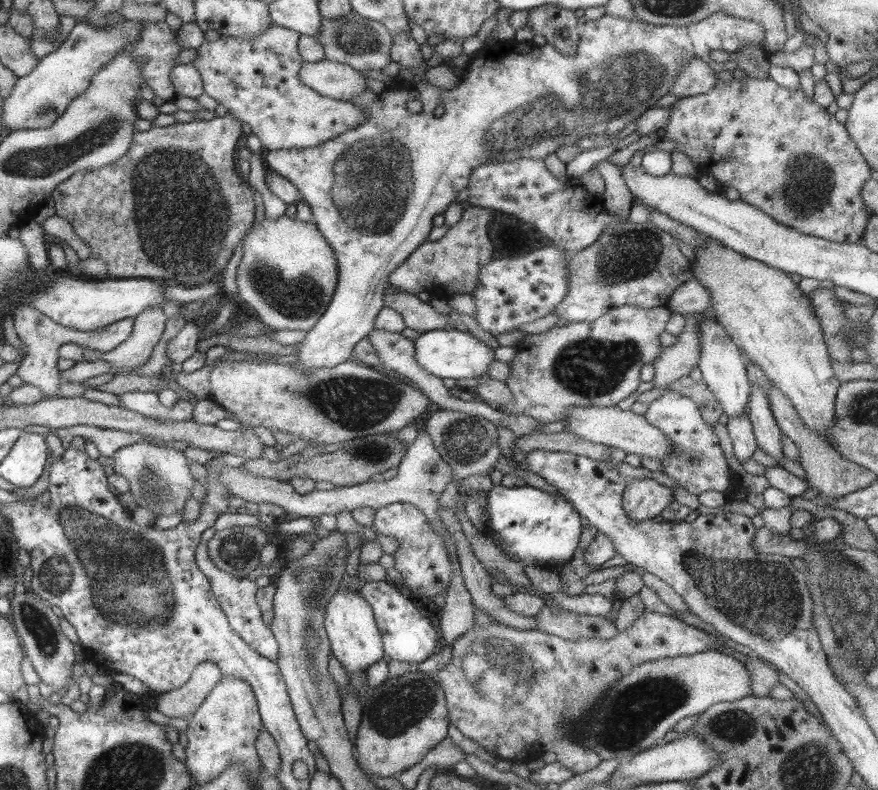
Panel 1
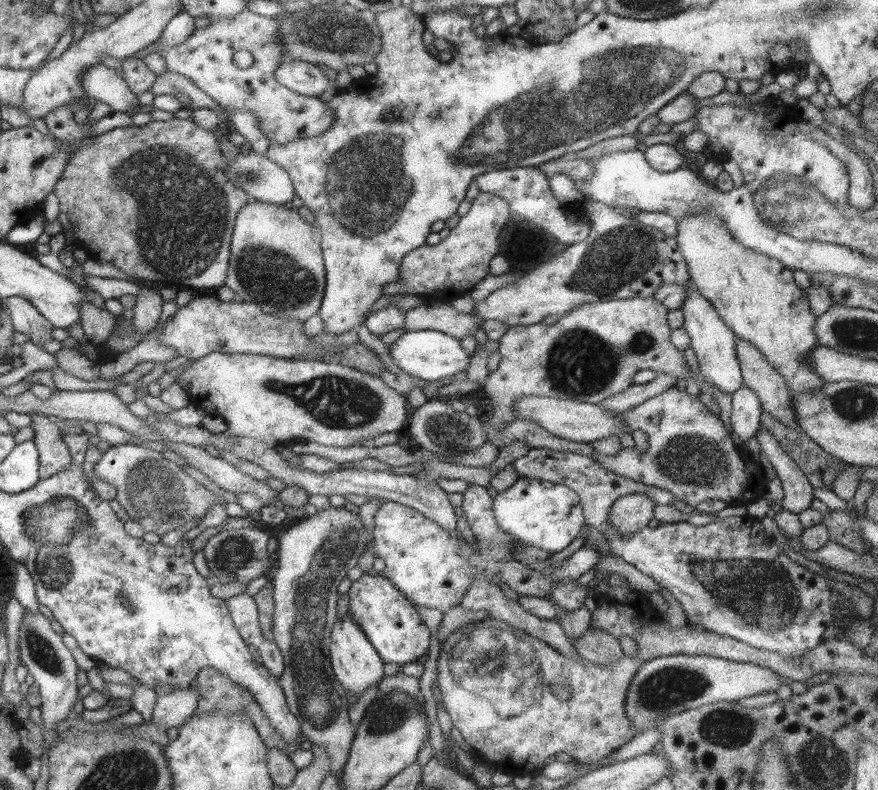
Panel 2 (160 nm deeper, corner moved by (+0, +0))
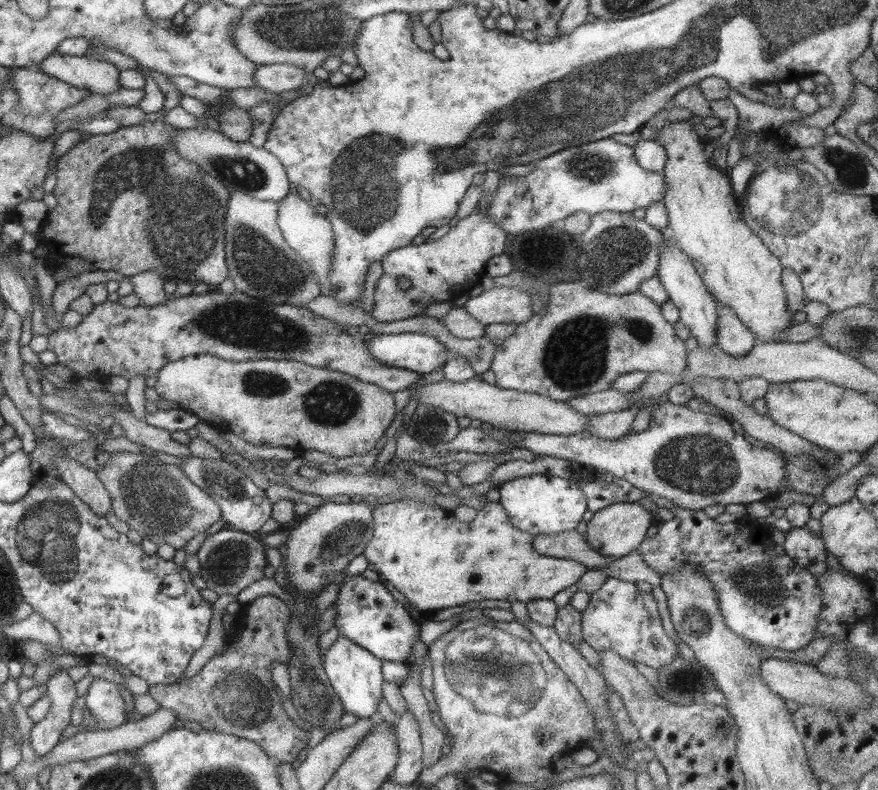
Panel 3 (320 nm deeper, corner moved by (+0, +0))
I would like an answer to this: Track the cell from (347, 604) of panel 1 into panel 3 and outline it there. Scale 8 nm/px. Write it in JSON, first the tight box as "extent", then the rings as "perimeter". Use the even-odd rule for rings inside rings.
{"extent":[322,636,384,719],"perimeter":[[[342,636],[336,638],[322,658],[323,671],[341,703],[342,712],[353,714],[358,719],[376,717],[377,702],[382,696],[384,682],[380,659]]]}

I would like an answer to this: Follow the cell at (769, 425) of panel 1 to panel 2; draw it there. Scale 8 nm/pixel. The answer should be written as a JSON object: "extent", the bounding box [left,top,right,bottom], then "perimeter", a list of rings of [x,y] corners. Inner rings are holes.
{"extent":[754,427,814,514],"perimeter":[[[760,427],[754,437],[781,481],[784,492],[783,498],[779,500],[781,508],[795,514],[809,508],[814,496],[806,475],[783,452],[776,438],[765,428]]]}

